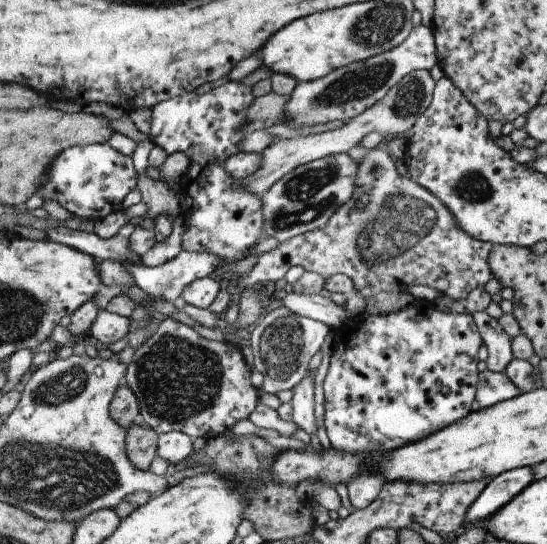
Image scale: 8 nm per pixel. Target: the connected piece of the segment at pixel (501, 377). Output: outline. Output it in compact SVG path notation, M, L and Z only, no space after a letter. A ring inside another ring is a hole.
M488 369L482 371L481 379L478 380L477 393L480 408L489 408L518 394L520 393L517 387L504 372L493 372Z

